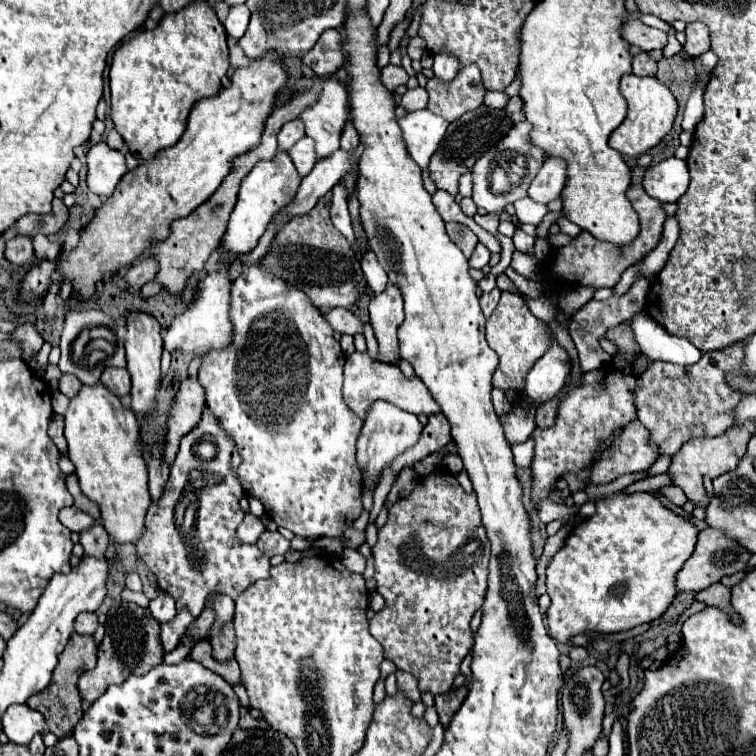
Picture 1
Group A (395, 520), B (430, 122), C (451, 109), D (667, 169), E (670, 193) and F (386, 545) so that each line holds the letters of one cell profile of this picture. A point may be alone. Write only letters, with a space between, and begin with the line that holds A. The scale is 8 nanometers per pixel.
A F
B
C
D E

